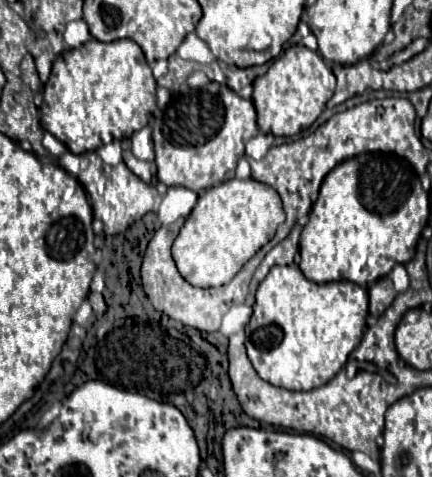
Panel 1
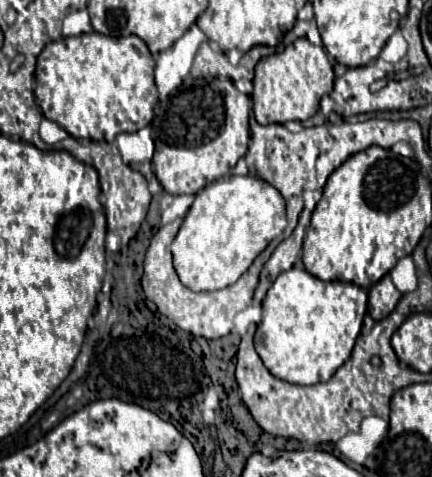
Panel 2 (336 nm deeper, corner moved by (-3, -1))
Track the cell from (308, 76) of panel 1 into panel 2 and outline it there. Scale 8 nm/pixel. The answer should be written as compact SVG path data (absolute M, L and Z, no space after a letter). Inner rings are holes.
M306 38L296 40L284 52L272 54L256 66L252 110L260 124L286 124L290 120L304 122L320 108L320 98L332 92L334 70L324 48L310 44Z

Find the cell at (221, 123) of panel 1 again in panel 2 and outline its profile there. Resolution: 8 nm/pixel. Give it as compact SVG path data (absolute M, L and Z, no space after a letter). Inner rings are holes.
M190 78L186 80L166 98L160 100L156 106L156 114L152 120L152 136L154 136L154 174L160 180L164 192L168 194L196 194L206 184L212 184L230 174L236 162L246 154L248 140L250 140L250 98L236 90L230 80L218 78Z

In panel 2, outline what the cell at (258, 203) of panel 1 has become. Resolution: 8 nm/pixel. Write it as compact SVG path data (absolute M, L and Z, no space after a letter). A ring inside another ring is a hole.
M226 176L196 194L174 242L174 268L180 282L194 292L220 290L234 284L254 258L284 232L288 220L282 194L254 176Z

